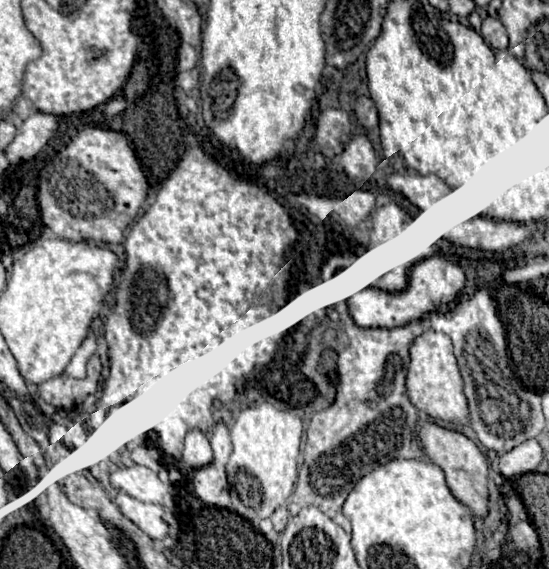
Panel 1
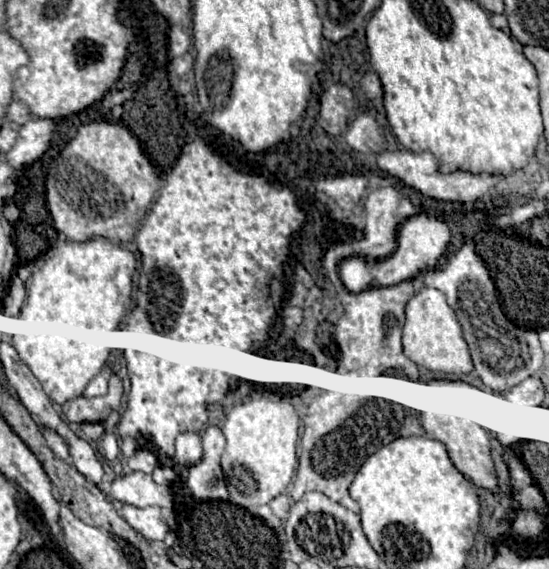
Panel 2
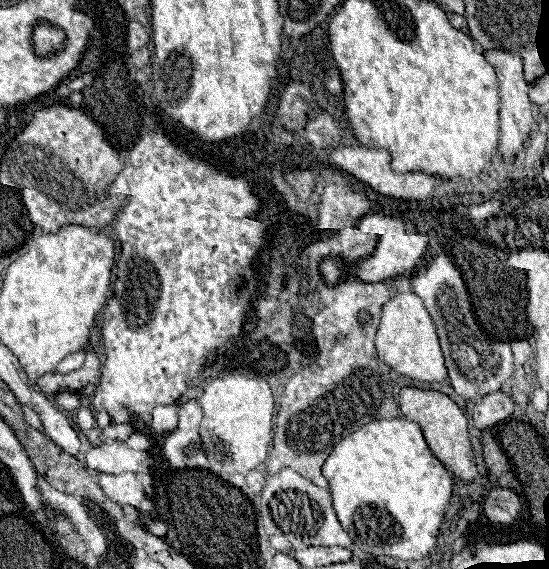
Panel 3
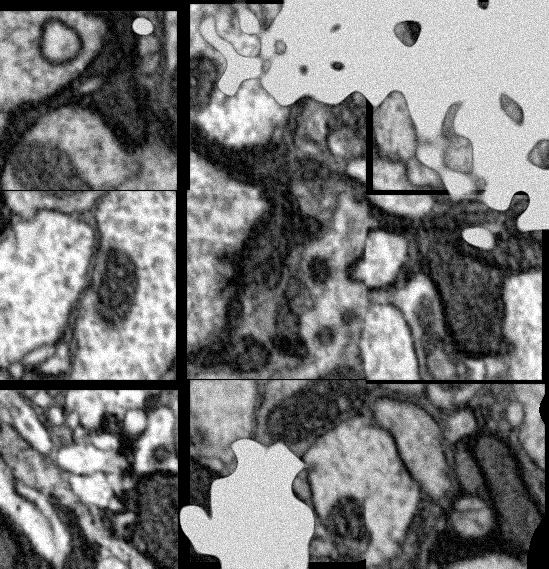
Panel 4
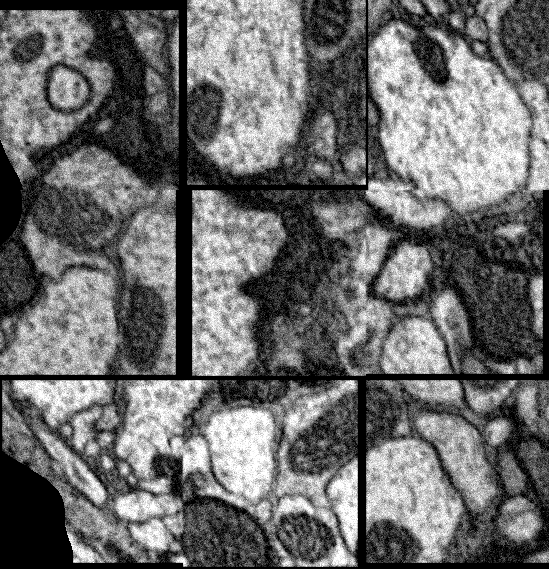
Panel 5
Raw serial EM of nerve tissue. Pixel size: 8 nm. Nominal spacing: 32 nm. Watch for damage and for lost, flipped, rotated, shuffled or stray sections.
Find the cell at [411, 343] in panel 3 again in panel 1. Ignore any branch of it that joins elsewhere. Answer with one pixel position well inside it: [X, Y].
[434, 385]

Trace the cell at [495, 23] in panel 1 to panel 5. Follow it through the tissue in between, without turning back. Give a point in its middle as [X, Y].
[476, 29]

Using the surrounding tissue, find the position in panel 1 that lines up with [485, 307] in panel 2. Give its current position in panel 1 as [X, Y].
[492, 364]

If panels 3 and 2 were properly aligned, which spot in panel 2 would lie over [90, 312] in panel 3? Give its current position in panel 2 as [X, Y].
[114, 323]

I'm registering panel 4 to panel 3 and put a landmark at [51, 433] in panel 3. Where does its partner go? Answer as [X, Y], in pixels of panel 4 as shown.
[23, 429]

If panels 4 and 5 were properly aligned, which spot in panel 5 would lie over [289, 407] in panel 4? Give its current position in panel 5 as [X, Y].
[311, 440]

